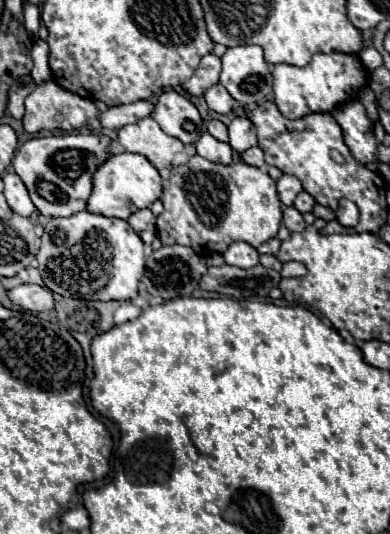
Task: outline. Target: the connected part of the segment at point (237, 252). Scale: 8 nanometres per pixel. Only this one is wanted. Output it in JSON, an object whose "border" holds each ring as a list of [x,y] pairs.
{"border":[[[234,242],[226,252],[224,252],[224,260],[230,266],[238,266],[238,268],[254,268],[258,264],[258,252],[256,248],[252,248],[246,242]]]}

